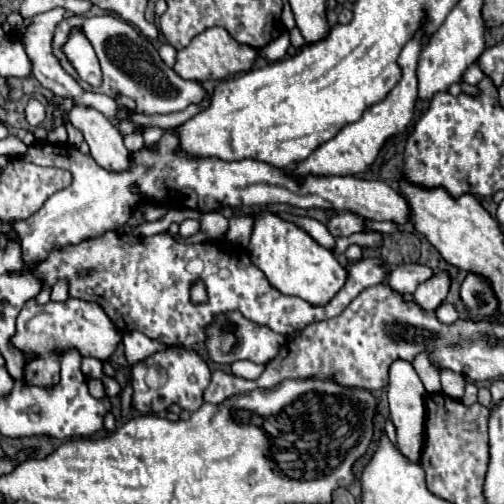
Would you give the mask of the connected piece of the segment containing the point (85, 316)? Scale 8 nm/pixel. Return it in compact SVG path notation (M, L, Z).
M68 298L66 302L48 302L42 306L28 300L18 314L16 332L10 338L10 344L26 356L24 384L50 388L60 380L60 358L66 348L78 348L82 356L108 360L120 340L122 334L98 304Z

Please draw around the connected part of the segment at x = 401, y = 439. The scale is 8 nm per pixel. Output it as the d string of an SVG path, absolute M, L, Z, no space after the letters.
M396 360L390 366L390 386L388 386L388 402L390 402L390 418L396 426L398 450L414 464L420 462L422 446L424 446L424 422L426 422L426 398L428 392L422 386L420 376L412 368L410 362Z

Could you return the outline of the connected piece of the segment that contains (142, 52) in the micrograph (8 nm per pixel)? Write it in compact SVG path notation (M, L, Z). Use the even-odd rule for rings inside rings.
M68 16L56 26L54 34L54 54L60 58L60 64L64 70L88 92L100 92L110 98L114 98L120 106L140 112L140 114L172 114L182 112L190 104L198 104L204 100L206 92L204 88L194 80L182 80L172 68L168 68L162 58L158 56L156 46L144 38L140 32L136 32L128 22L118 20L114 16L94 16L94 18L80 18L80 16ZM70 28L82 28L86 38L90 40L100 66L102 66L102 84L90 86L86 84L78 72L72 70L72 64L62 56L62 44L66 44L66 36L70 36Z

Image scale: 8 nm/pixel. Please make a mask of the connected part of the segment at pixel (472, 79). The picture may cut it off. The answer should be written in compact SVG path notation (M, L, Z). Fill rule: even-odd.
M478 62L470 64L470 66L466 68L466 72L462 74L462 82L468 82L468 84L478 84L482 78L484 78L484 74L482 74L482 70L478 68Z

